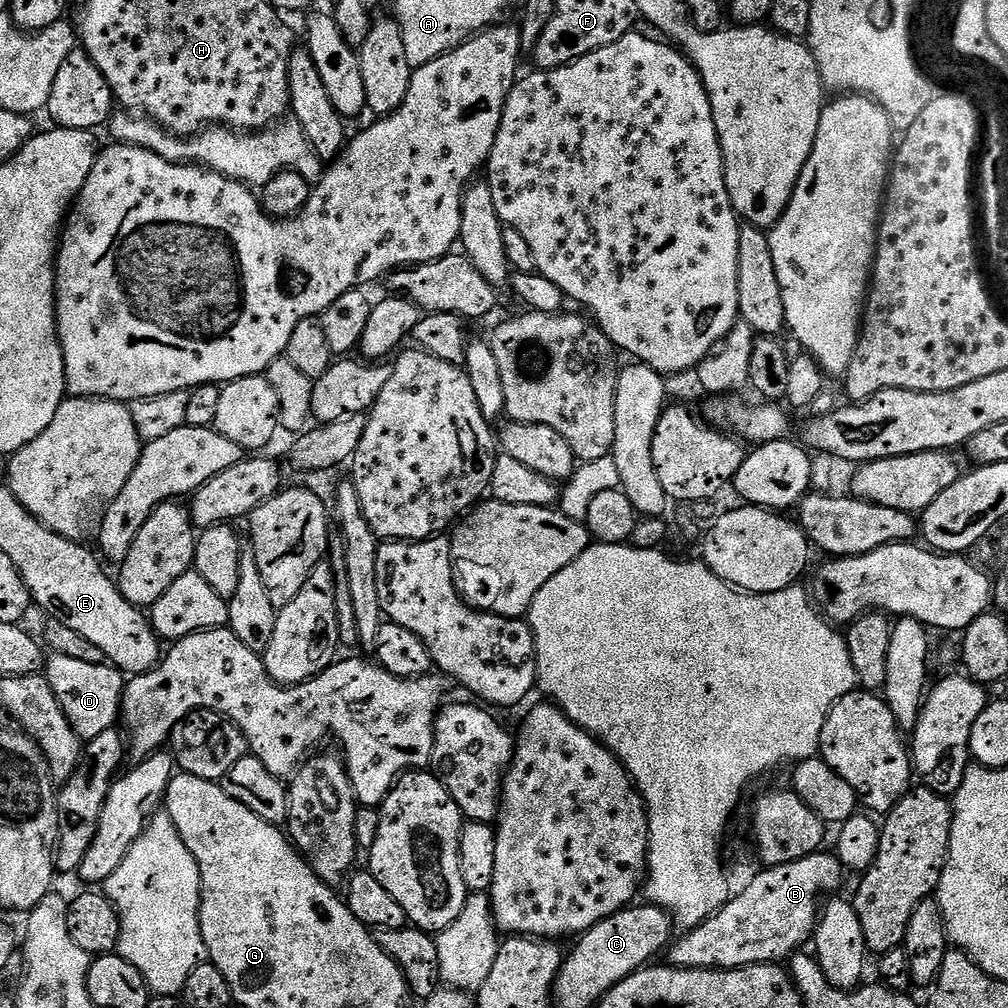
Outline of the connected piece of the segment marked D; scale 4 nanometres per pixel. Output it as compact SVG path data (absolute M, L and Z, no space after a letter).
M52 654L46 660L46 675L50 690L54 690L54 698L58 698L58 706L62 706L80 741L87 742L98 738L98 734L106 734L106 730L121 719L120 703L124 697L126 676L120 669L107 662L81 662L78 658L66 658L66 654Z

